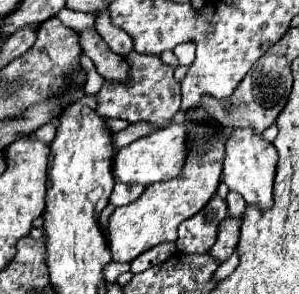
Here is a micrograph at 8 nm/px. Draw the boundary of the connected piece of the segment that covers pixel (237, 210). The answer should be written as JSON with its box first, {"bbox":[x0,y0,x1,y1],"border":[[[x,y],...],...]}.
{"bbox":[227,193,247,219],"border":[[[229,193],[227,195],[227,205],[229,205],[229,217],[235,217],[235,219],[243,219],[243,213],[247,209],[245,205],[245,199],[239,195],[239,193]]]}

